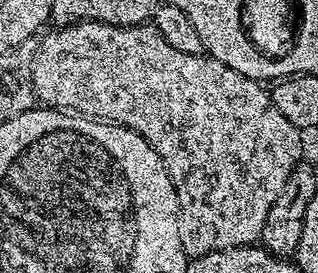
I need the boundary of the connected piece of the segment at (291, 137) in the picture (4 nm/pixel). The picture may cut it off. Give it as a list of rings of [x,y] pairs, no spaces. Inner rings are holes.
[[[81,21],[67,25],[57,26],[40,43],[40,48],[35,48],[32,57],[32,89],[35,98],[45,107],[63,109],[77,115],[86,115],[101,121],[119,123],[122,127],[138,132],[142,138],[162,157],[166,169],[170,173],[172,183],[176,186],[176,196],[180,206],[180,220],[178,233],[182,237],[182,249],[189,257],[209,255],[215,251],[225,251],[235,247],[251,247],[257,242],[262,233],[262,224],[266,221],[266,213],[270,213],[270,205],[278,201],[278,193],[282,193],[282,185],[286,185],[286,177],[301,162],[301,128],[290,125],[286,117],[282,117],[274,105],[269,88],[263,82],[242,77],[230,65],[222,65],[222,61],[213,59],[211,55],[191,55],[174,49],[174,45],[166,42],[166,37],[158,33],[155,25],[138,23],[135,27],[115,27],[109,23],[90,23]]]

